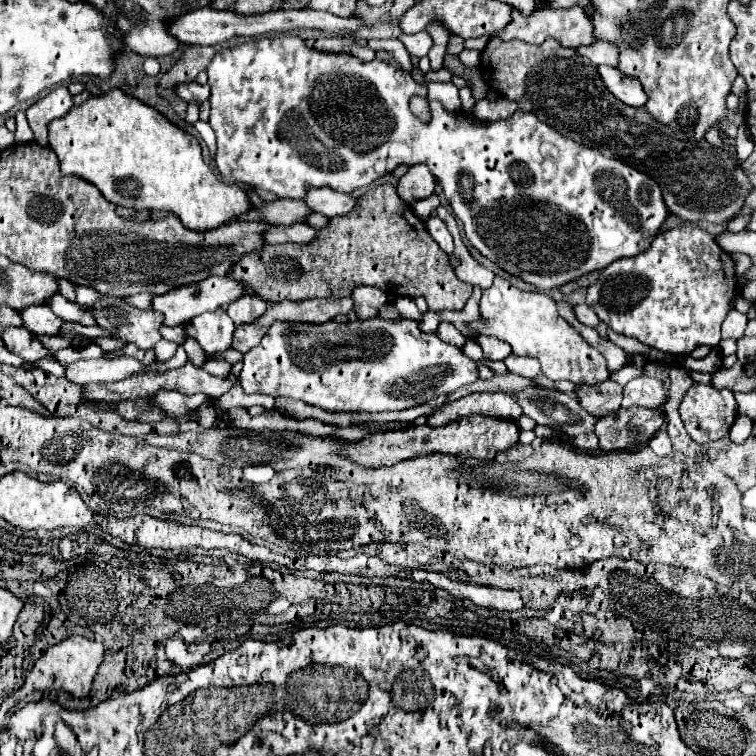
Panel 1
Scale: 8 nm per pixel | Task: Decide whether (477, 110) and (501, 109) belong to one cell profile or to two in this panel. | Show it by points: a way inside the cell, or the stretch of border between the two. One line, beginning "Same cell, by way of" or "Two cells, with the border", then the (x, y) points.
Same cell, by way of (489, 113)

